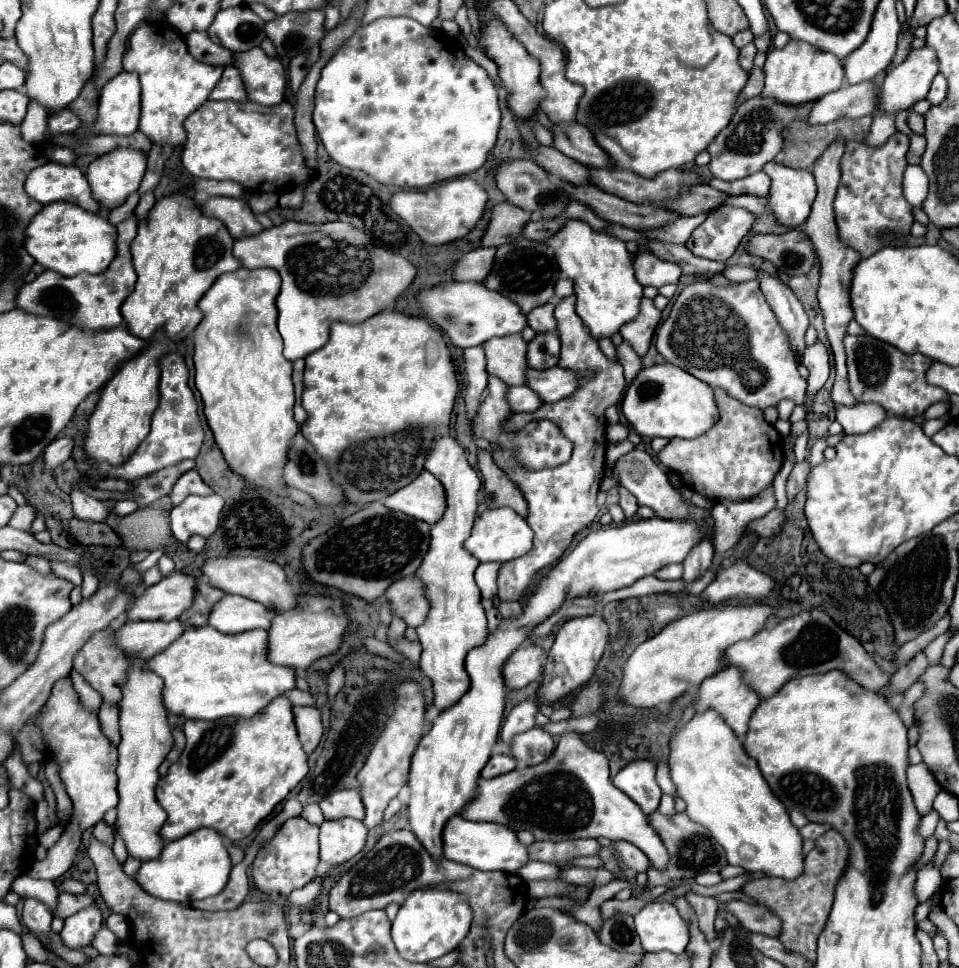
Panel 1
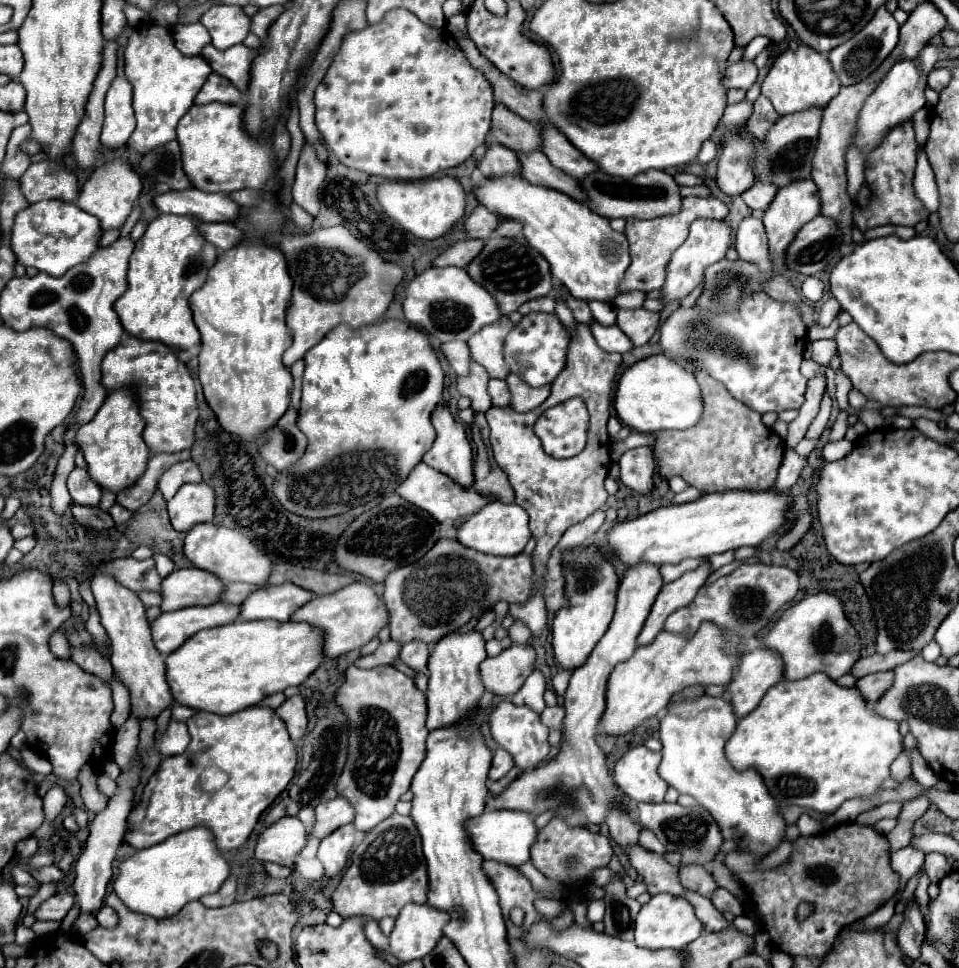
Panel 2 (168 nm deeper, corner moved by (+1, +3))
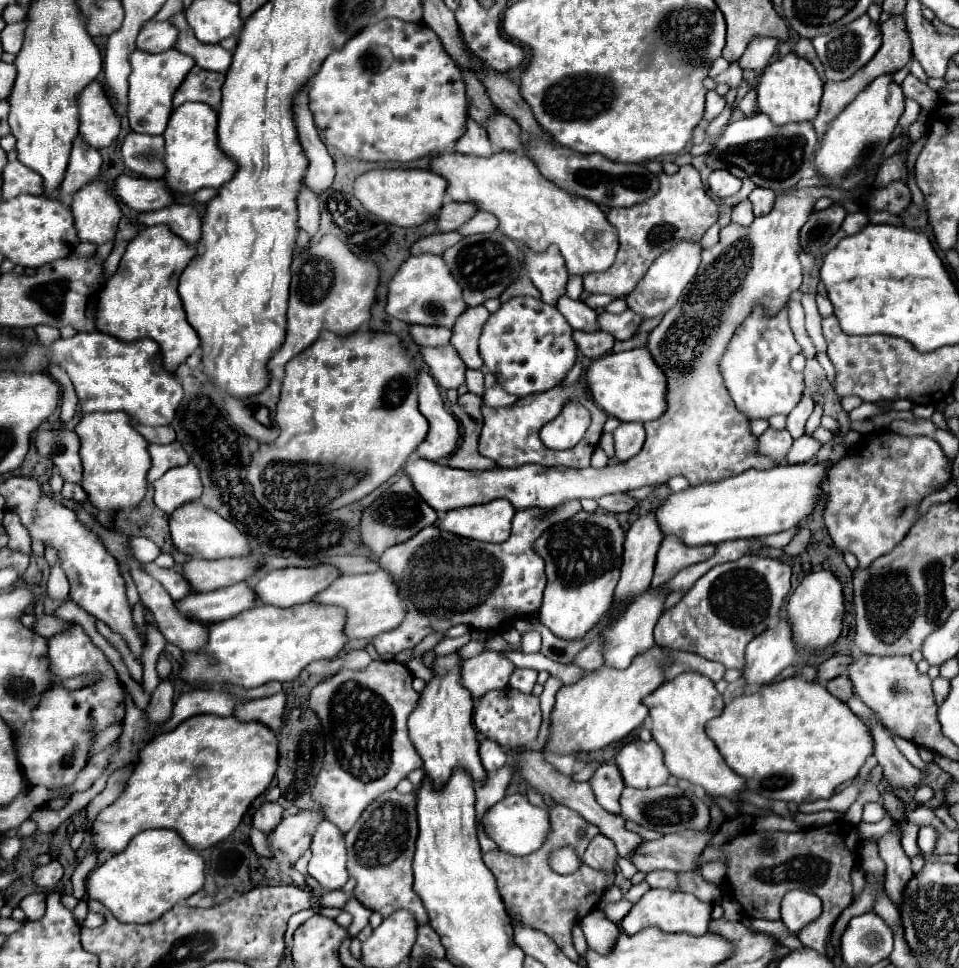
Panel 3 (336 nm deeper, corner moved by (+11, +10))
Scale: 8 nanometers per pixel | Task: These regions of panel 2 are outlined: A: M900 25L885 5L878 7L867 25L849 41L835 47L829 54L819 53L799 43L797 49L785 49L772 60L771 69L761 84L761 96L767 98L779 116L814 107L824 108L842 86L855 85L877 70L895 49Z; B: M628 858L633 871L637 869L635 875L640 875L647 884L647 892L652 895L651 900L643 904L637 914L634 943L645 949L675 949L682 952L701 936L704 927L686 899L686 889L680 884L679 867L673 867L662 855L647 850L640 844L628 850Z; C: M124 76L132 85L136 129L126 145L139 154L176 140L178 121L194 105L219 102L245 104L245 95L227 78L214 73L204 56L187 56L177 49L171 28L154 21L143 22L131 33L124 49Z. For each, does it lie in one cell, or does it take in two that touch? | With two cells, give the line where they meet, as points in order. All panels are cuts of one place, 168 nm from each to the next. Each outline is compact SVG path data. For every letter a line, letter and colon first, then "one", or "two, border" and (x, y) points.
A: two, border (828, 54), (827, 60), (842, 85)
B: two, border (652, 896), (660, 892), (667, 892), (674, 896), (685, 898)
C: two, border (212, 71), (194, 96), (194, 103)

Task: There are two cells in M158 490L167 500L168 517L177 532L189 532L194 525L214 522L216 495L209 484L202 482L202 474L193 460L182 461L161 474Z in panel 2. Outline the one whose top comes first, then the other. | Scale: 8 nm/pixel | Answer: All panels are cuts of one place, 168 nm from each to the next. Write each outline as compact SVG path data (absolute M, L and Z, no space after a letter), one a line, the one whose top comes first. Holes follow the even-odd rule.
M193 460L182 461L161 474L158 490L168 502L185 483L200 482L202 482L202 474L198 465Z
M185 483L167 502L168 517L177 532L189 532L194 525L214 522L216 495L209 484Z

